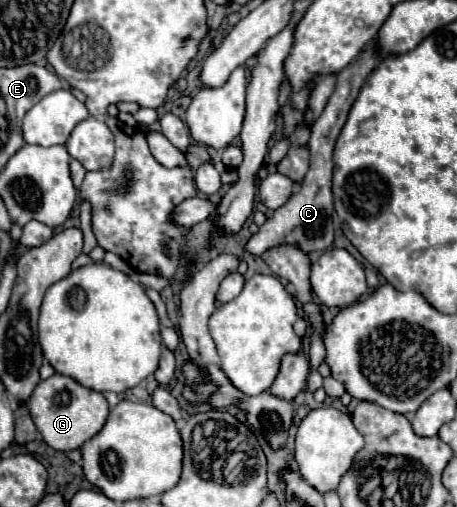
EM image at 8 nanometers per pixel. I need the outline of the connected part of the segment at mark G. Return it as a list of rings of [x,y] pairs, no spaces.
[[[52,375],[46,381],[40,381],[34,393],[28,399],[30,415],[36,423],[44,441],[56,451],[72,451],[80,449],[90,437],[94,437],[108,417],[108,403],[102,393],[96,393],[88,387],[82,387],[72,377]]]

